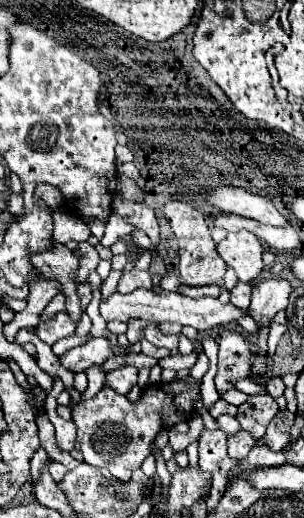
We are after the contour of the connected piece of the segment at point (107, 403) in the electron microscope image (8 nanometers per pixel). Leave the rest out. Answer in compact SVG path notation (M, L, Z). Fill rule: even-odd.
M186 377L172 383L154 383L144 389L138 403L130 403L126 397L114 393L104 385L90 399L72 399L72 421L78 429L76 449L84 455L84 463L108 469L114 479L130 481L132 471L142 465L150 455L150 443L160 429L170 429L182 421L188 421L194 413L194 401L200 397L200 385Z

